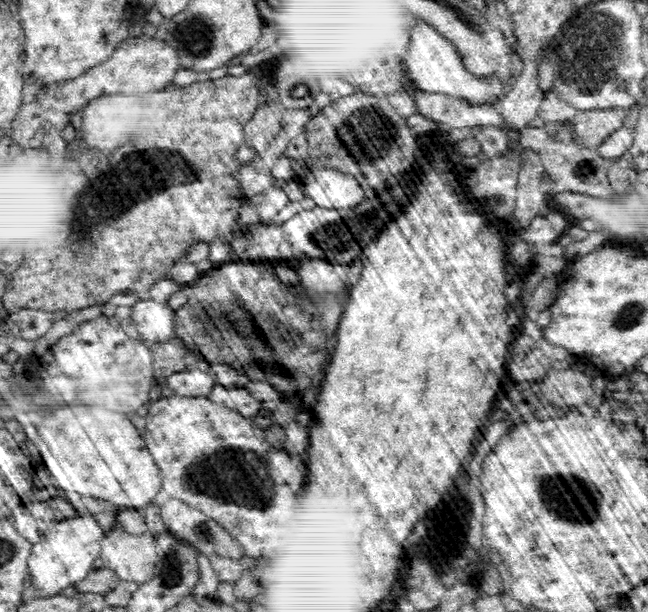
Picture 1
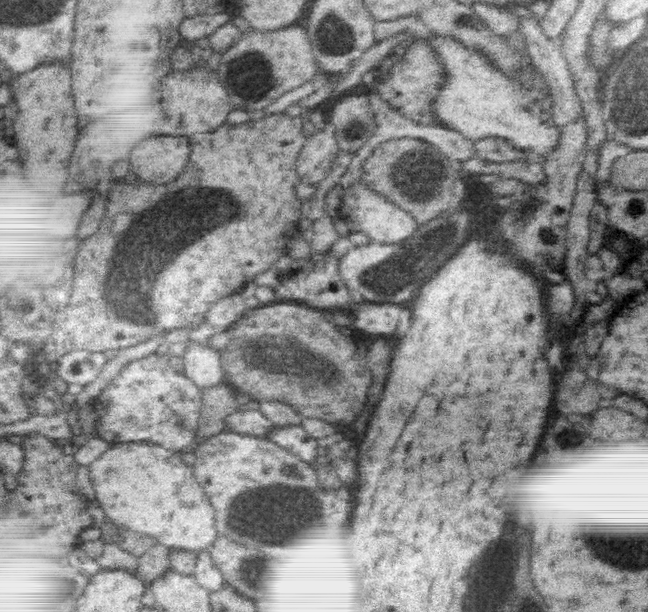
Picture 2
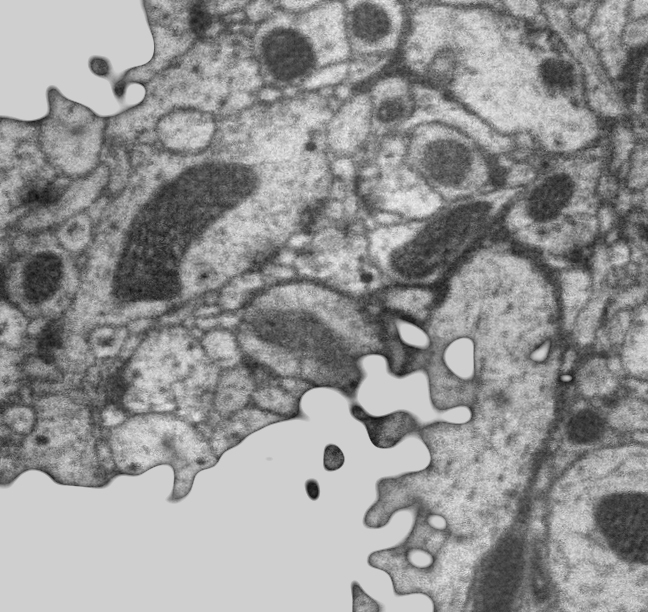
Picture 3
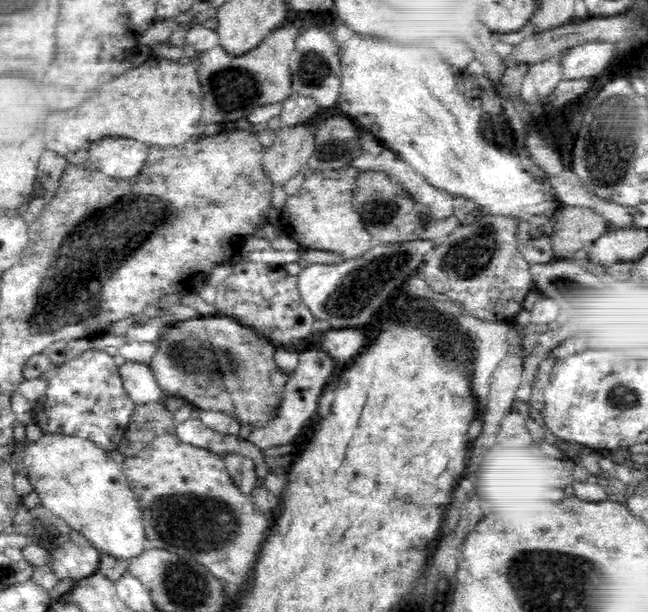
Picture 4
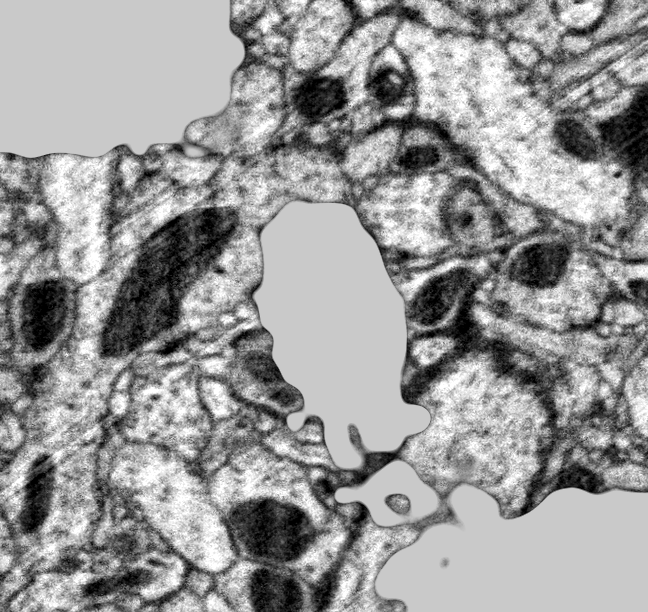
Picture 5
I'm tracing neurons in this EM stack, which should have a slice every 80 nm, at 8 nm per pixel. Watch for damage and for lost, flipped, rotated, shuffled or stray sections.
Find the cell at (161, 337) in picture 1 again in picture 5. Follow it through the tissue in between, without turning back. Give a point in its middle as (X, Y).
(220, 403)

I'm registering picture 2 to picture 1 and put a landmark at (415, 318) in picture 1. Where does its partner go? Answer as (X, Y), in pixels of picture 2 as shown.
(466, 357)

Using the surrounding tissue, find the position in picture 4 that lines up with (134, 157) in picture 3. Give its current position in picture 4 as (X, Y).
(66, 181)

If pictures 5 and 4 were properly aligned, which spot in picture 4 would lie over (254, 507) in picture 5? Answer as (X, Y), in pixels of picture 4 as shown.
(170, 496)

